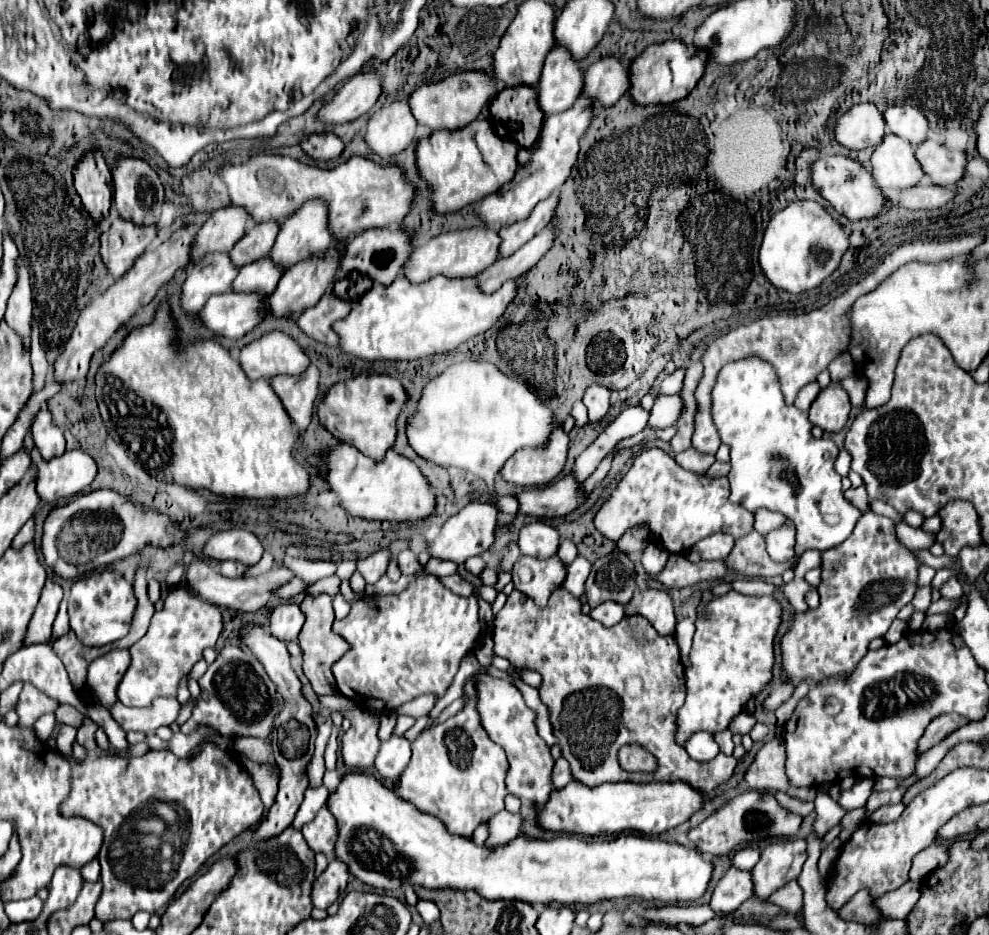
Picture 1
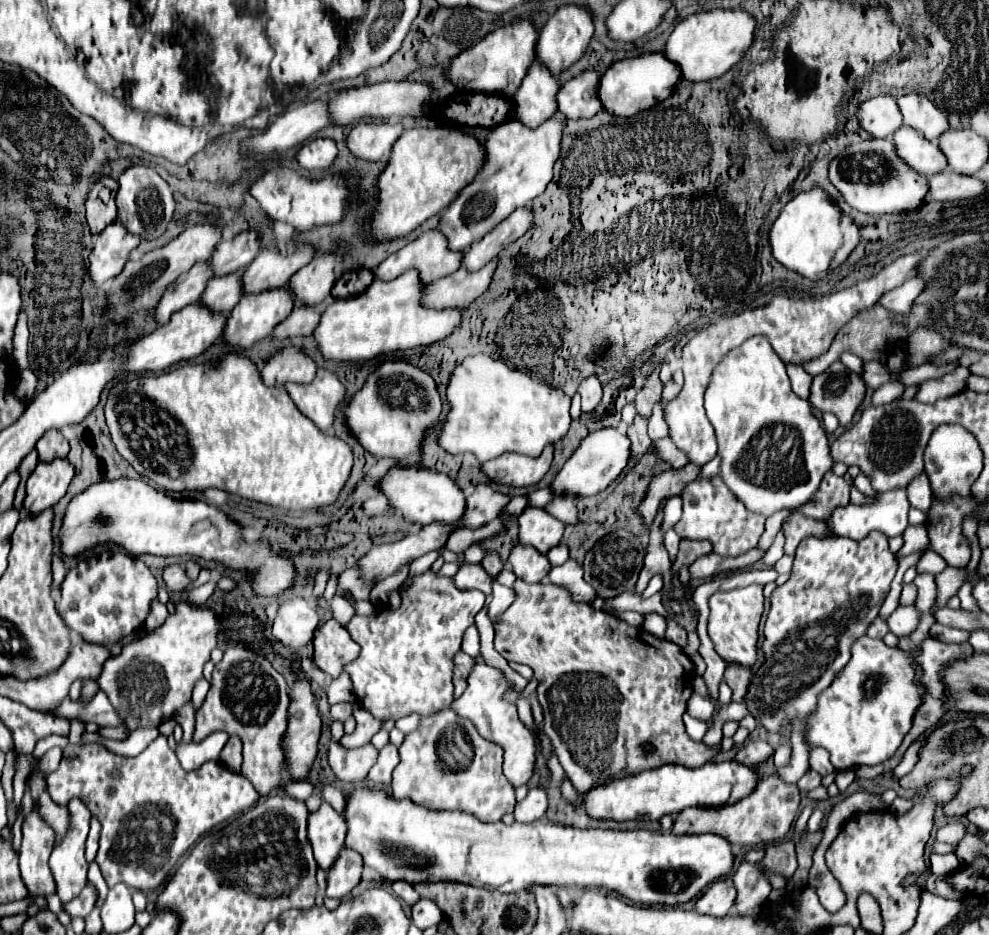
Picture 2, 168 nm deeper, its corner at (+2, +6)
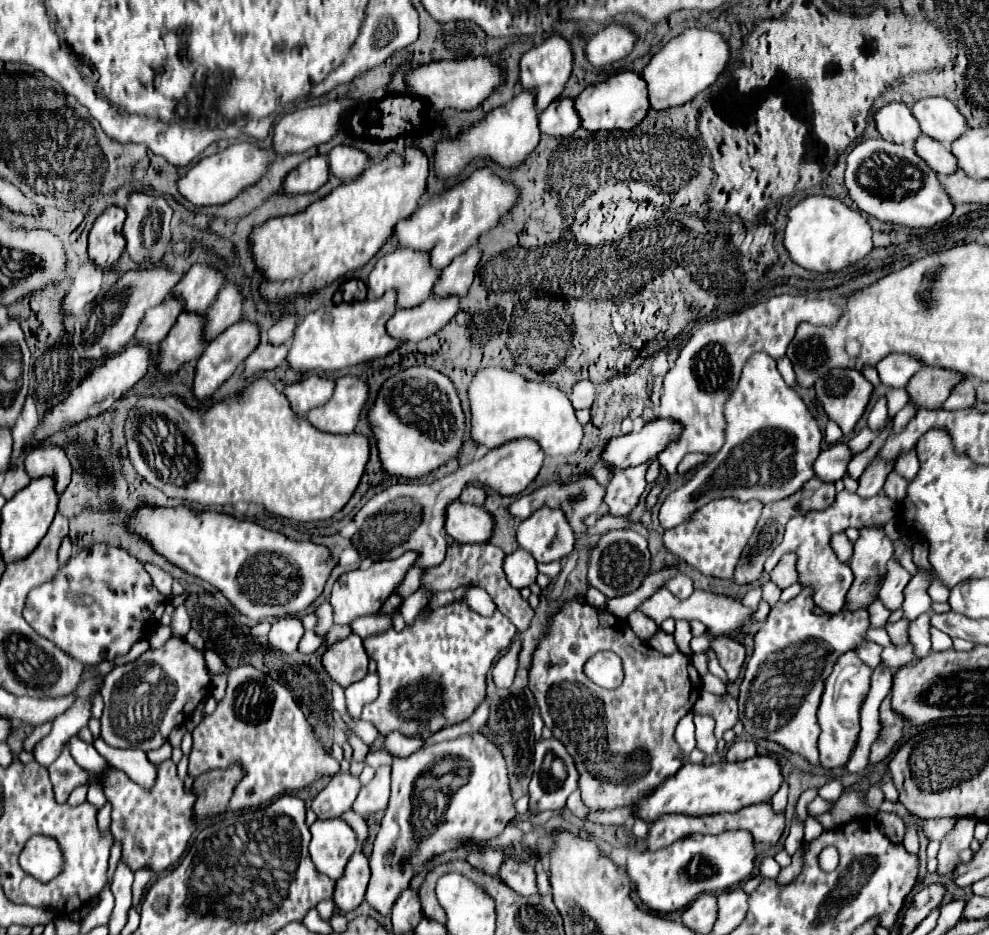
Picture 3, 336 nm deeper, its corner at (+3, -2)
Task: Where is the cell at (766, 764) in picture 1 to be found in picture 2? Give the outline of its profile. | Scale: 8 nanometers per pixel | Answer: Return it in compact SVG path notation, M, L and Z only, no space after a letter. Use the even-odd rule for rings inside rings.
M753 741L747 743L735 757L735 761L739 761L745 767L759 767L761 763L765 763L769 757L773 755L773 747L767 741Z

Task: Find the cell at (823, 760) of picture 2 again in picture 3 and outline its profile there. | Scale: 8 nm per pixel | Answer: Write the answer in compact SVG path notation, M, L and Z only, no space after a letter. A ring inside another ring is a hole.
M804 589L796 599L778 603L770 611L764 627L754 635L754 653L746 663L738 705L740 721L748 735L776 741L788 751L806 757L812 765L818 765L816 741L820 727L816 709L824 691L824 679L840 655L864 641L870 615L864 609L854 613L840 611L832 617L814 617L812 607L812 591Z

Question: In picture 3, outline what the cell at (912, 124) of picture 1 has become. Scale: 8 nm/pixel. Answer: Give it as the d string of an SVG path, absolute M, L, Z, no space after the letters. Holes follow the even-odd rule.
M944 97L920 99L912 107L912 113L918 119L922 133L942 143L956 141L968 129L964 115L960 115L956 105Z

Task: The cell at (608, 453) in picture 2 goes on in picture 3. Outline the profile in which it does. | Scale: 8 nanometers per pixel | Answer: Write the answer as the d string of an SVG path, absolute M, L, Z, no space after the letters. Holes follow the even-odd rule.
M652 419L640 433L628 433L612 439L606 445L602 461L612 469L624 469L640 465L648 459L656 459L664 445L676 441L684 431L684 425L676 419Z

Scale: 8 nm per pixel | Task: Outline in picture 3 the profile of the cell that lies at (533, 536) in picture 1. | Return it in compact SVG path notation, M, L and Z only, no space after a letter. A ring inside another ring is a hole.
M540 507L518 525L518 545L534 555L538 563L552 563L566 557L574 547L574 533L560 509Z

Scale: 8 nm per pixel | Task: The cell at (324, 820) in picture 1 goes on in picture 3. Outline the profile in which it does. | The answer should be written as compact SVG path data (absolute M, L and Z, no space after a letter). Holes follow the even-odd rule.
M318 819L310 833L310 857L316 869L334 881L340 879L348 859L358 849L356 833L344 819Z

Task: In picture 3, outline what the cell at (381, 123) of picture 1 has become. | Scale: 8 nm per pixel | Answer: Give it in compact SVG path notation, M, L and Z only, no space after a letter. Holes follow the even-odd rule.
M338 145L328 153L328 171L342 183L356 179L366 169L368 155L356 147Z

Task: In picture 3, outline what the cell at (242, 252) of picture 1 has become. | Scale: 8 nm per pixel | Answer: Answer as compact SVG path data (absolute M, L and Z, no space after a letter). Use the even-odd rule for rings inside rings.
M192 265L172 289L172 295L184 301L184 313L204 313L216 299L224 277L206 265Z

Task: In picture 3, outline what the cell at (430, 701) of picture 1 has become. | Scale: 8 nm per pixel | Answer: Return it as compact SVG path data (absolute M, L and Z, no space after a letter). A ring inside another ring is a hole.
M252 665L230 671L226 697L210 717L194 727L192 737L194 745L188 763L192 779L206 771L228 769L232 763L242 767L244 777L234 787L230 809L258 807L284 793L304 789L340 769L340 763L316 739L314 727L306 721L290 691Z

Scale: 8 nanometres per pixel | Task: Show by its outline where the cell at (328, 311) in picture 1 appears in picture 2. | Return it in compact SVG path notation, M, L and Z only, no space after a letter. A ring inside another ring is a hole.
M295 307L291 315L275 327L275 337L293 337L293 335L313 335L313 327L317 327L317 319L321 319L321 307Z

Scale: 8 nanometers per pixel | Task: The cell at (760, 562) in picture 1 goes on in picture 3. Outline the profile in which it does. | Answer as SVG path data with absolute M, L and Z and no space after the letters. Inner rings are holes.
M676 575L670 579L670 583L664 583L664 589L672 591L680 601L688 599L692 595L692 581L686 575Z

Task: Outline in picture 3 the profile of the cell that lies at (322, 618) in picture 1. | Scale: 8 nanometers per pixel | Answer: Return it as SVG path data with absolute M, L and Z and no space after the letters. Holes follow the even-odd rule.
M350 635L334 643L322 655L322 665L328 675L344 689L364 679L368 673L368 655L364 651L362 639L358 635Z

